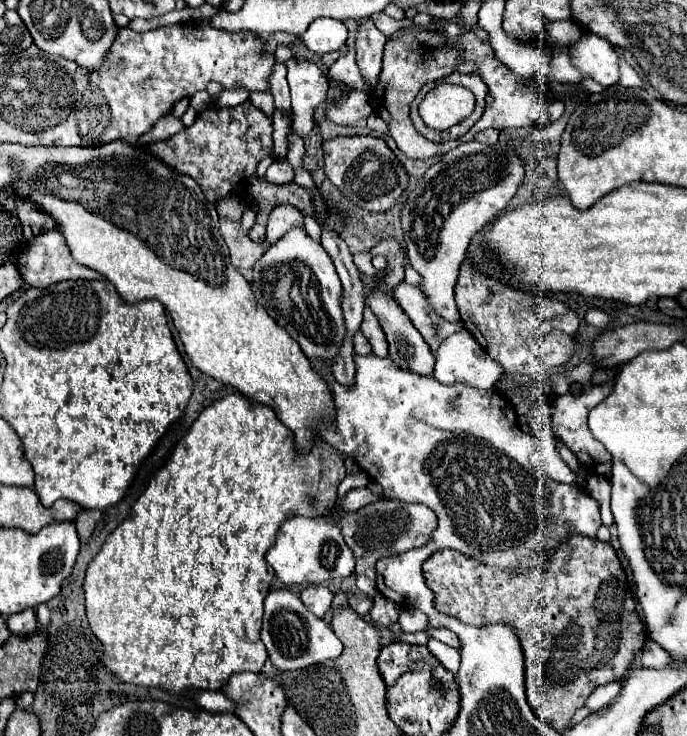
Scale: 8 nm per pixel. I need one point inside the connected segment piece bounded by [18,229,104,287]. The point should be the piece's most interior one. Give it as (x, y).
(47, 260)

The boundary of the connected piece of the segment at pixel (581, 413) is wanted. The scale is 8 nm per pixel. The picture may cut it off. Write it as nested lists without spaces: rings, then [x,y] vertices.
[[[602,383],[602,385],[594,385],[588,391],[582,391],[578,395],[574,395],[572,391],[568,391],[566,395],[556,395],[552,399],[552,433],[554,437],[558,437],[572,453],[576,453],[580,465],[596,475],[602,477],[610,477],[612,471],[612,457],[606,451],[606,447],[594,439],[594,435],[588,429],[588,413],[592,407],[596,407],[604,397],[608,397],[608,393],[612,391],[612,383]]]

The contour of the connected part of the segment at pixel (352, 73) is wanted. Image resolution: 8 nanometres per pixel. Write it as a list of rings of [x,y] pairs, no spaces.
[[[354,49],[352,53],[344,53],[332,67],[330,67],[330,79],[334,81],[342,81],[344,85],[348,85],[350,89],[356,89],[356,91],[364,91],[364,93],[370,93],[366,83],[362,81],[364,77],[360,75],[360,69],[356,65],[356,59],[354,59]]]

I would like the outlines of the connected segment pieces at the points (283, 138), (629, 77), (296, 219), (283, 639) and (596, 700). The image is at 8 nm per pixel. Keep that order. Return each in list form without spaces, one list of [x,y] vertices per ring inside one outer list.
[[[274,109],[272,119],[274,119],[274,157],[284,159],[288,153],[288,131],[290,131],[292,113]]]
[[[616,47],[616,53],[618,53],[618,57],[620,57],[620,85],[622,87],[634,87],[634,89],[644,89],[646,87],[646,83],[644,83],[644,79],[630,67],[630,65],[626,65],[626,61],[624,61],[624,57],[622,57],[622,49],[620,47]]]
[[[278,205],[272,209],[268,219],[266,239],[274,245],[280,237],[284,237],[292,227],[304,227],[304,219],[294,205]]]
[[[272,589],[268,593],[260,635],[268,649],[270,661],[282,671],[306,669],[342,655],[342,641],[336,637],[332,627],[308,611],[300,597],[288,589]]]
[[[612,681],[612,683],[606,683],[606,685],[600,685],[592,691],[592,695],[588,697],[586,701],[586,707],[590,711],[596,711],[596,709],[602,709],[604,705],[608,705],[608,701],[612,701],[622,689],[622,683],[620,681]]]

